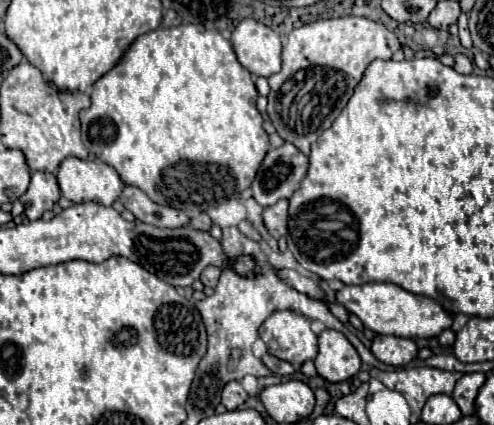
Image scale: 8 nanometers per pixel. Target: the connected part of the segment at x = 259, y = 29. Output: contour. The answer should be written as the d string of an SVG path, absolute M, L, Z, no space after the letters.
M242 20L230 38L238 62L254 76L272 76L280 70L280 36L258 20Z

